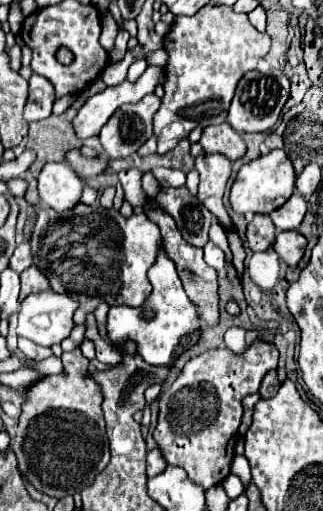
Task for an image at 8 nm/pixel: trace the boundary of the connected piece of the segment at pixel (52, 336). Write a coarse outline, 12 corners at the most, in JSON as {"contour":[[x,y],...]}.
{"contour":[[67,294],[21,302],[17,334],[39,346],[65,340],[77,302]]}

